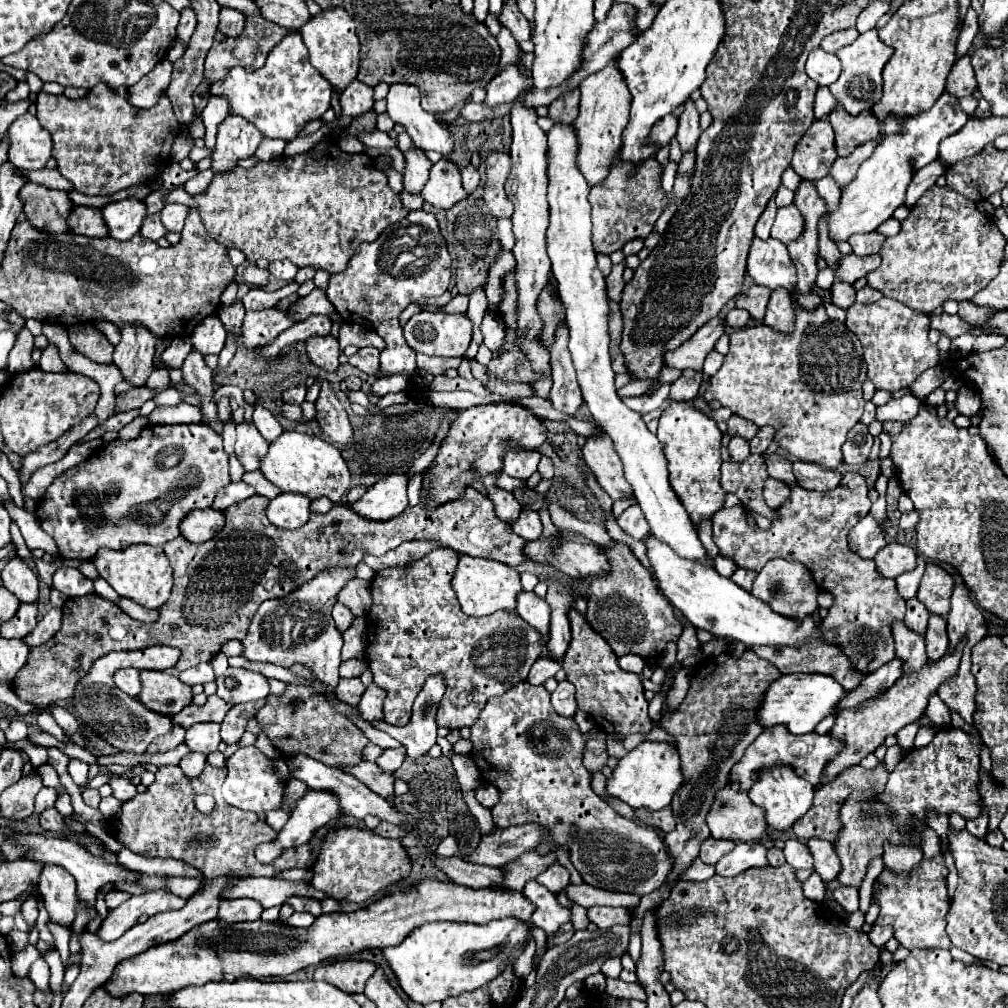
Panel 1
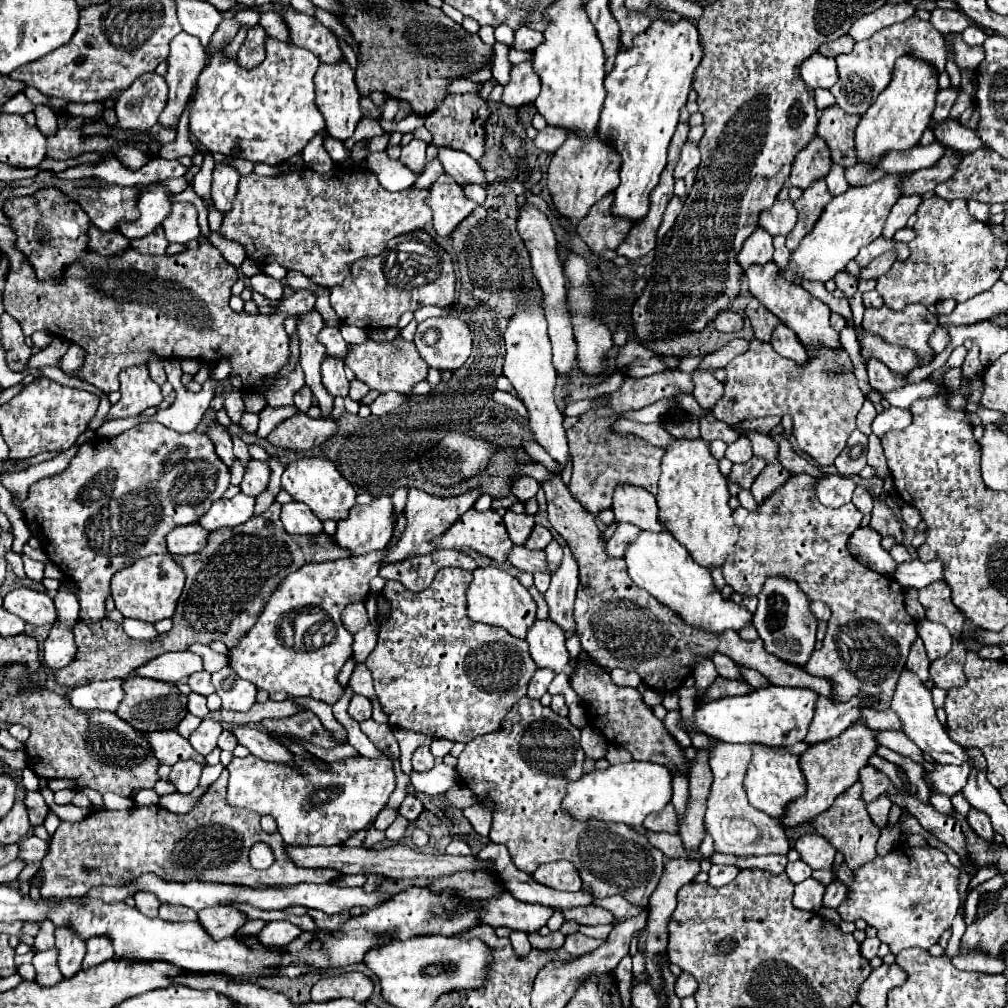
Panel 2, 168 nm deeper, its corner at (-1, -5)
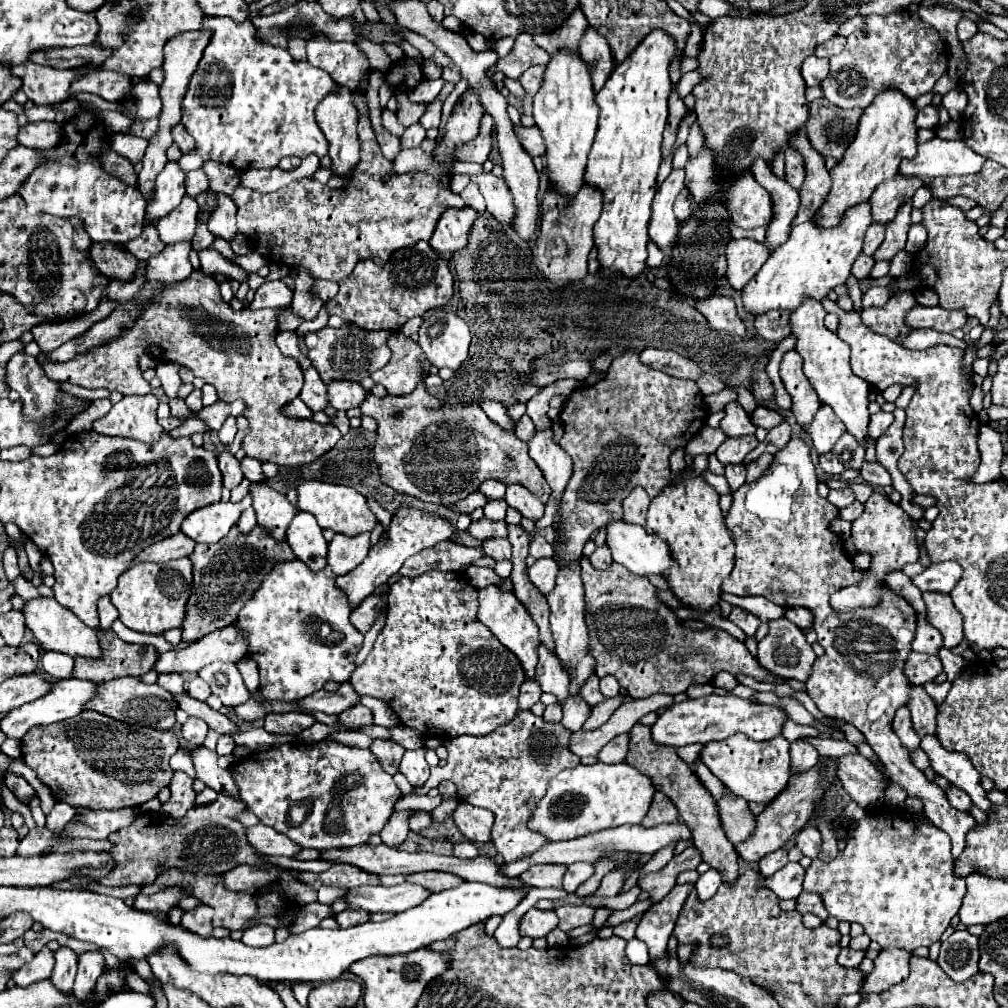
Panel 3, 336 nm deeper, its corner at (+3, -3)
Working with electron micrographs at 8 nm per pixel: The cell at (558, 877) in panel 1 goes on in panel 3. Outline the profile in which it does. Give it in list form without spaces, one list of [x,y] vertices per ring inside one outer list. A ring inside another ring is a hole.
[[[535,865],[521,875],[521,881],[529,887],[561,887],[565,869],[563,865]]]

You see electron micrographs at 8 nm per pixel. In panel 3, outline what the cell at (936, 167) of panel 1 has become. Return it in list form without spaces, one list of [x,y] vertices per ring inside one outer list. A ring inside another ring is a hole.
[[[871,225],[865,233],[865,243],[863,243],[863,253],[865,255],[873,255],[877,251],[877,247],[881,245],[885,237],[885,225]]]

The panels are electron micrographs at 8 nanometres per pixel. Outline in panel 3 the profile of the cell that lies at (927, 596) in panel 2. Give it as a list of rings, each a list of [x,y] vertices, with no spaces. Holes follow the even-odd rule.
[[[923,593],[923,599],[927,605],[927,621],[943,635],[943,645],[947,649],[957,647],[963,641],[963,617],[951,597],[943,593]]]

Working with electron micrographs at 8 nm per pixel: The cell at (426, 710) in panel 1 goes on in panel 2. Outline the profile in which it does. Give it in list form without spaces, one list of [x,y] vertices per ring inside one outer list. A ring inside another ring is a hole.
[[[427,745],[419,747],[413,753],[413,769],[415,771],[429,771],[429,769],[433,769],[433,765],[435,765],[435,757],[431,755],[431,749]]]

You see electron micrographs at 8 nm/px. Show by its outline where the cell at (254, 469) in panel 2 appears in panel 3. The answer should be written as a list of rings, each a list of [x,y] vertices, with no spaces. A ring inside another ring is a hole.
[[[253,483],[253,509],[257,513],[257,525],[265,529],[271,537],[277,541],[285,541],[287,525],[291,523],[291,517],[299,511],[295,505],[291,505],[285,495],[273,491],[267,487],[267,483]]]

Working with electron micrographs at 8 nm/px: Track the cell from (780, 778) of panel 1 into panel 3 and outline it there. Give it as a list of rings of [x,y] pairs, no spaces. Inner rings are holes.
[[[737,733],[735,737],[727,737],[727,741],[711,741],[703,745],[699,759],[711,769],[711,773],[723,781],[727,789],[731,789],[737,797],[753,803],[773,801],[789,781],[791,773],[791,757],[789,757],[789,741],[779,735],[775,741],[751,741],[751,737],[743,737]]]

